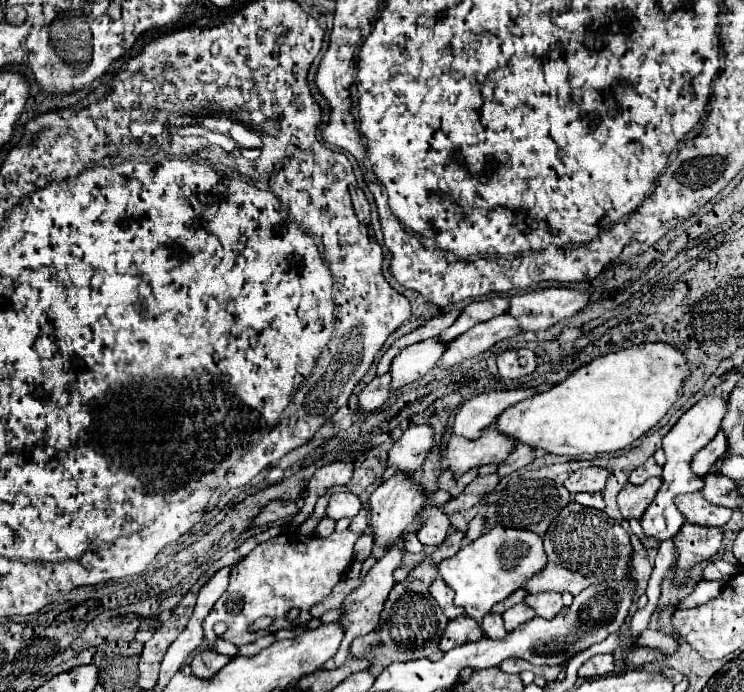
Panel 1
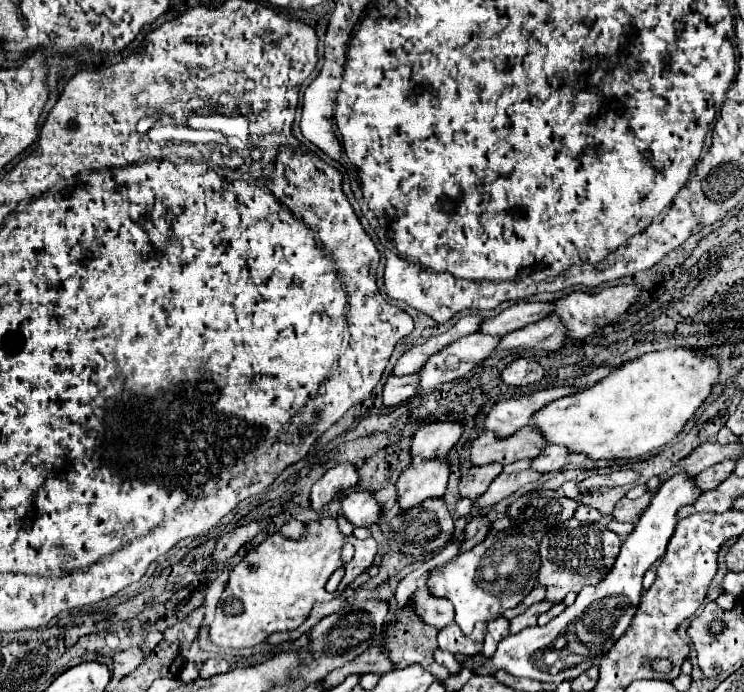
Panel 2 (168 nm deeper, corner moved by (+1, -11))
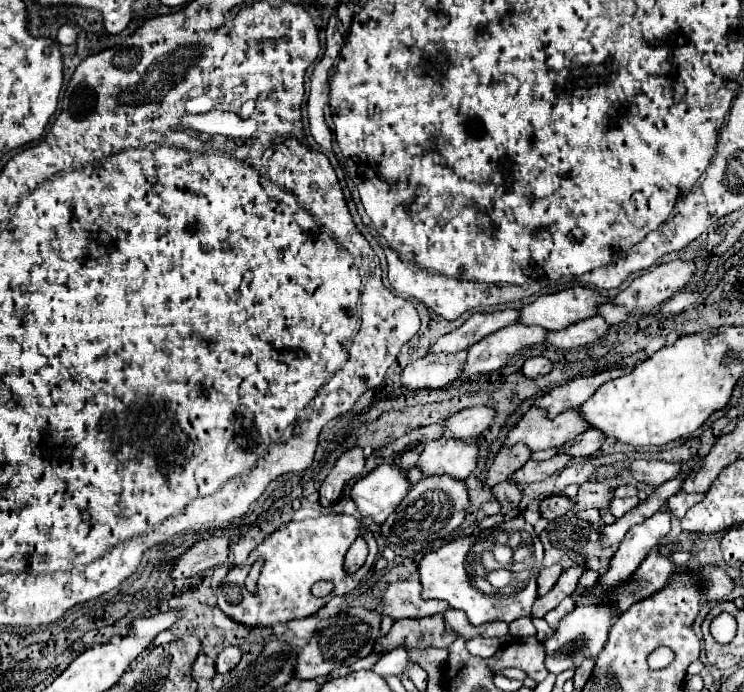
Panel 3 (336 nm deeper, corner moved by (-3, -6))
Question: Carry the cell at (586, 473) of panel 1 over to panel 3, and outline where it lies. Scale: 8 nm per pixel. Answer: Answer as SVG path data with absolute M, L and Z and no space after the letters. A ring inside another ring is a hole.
M635 460L629 466L629 470L637 478L637 482L649 484L649 486L659 486L667 478L675 478L681 472L681 466L663 462L663 460Z

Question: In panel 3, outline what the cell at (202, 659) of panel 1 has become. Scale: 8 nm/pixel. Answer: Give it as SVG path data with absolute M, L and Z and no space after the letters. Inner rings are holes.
M229 646L225 648L219 656L217 656L217 672L219 674L227 674L229 670L233 670L239 664L241 658L241 650L237 646Z

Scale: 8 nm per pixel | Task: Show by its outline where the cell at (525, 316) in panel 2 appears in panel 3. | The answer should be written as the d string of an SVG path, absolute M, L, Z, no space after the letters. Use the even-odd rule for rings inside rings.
M575 286L557 294L539 296L533 304L525 304L519 310L519 322L537 324L545 330L561 330L581 318L595 316L595 306L607 300L609 298L603 298L585 286Z

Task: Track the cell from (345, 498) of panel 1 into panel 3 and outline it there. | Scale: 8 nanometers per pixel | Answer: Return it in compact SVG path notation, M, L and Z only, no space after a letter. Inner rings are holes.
M381 464L367 476L355 482L351 488L351 500L363 518L371 518L375 524L383 524L389 514L405 498L409 482L397 466Z

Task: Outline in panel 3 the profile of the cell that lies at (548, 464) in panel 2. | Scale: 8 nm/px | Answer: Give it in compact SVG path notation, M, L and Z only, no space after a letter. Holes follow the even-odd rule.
M589 428L581 434L579 440L573 440L569 442L569 446L561 446L559 452L565 452L569 456L593 456L599 448L601 448L601 442L603 442L603 434L595 428Z

